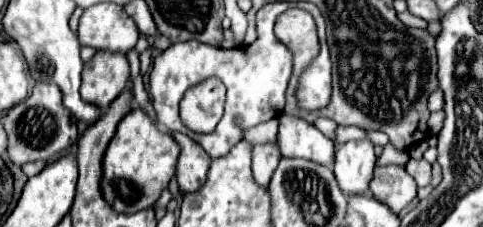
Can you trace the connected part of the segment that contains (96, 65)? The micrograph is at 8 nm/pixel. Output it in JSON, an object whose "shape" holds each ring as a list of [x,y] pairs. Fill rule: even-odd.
{"shape":[[[101,49],[91,61],[85,63],[81,97],[83,101],[91,101],[101,109],[107,109],[119,97],[119,93],[123,93],[129,77],[131,67],[127,55]]]}

